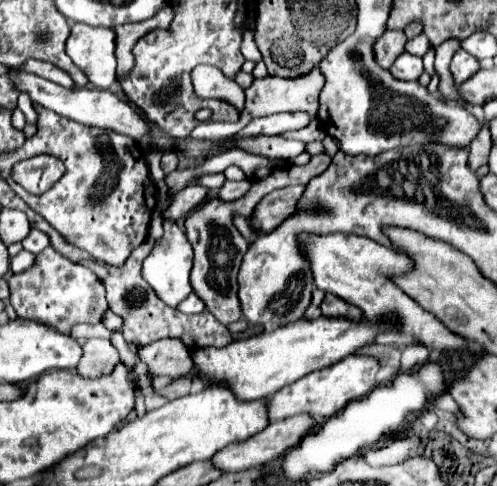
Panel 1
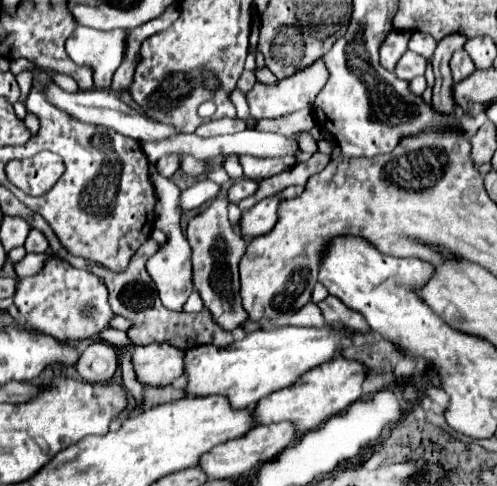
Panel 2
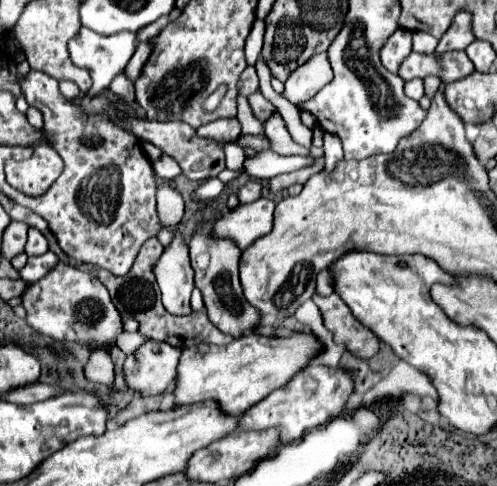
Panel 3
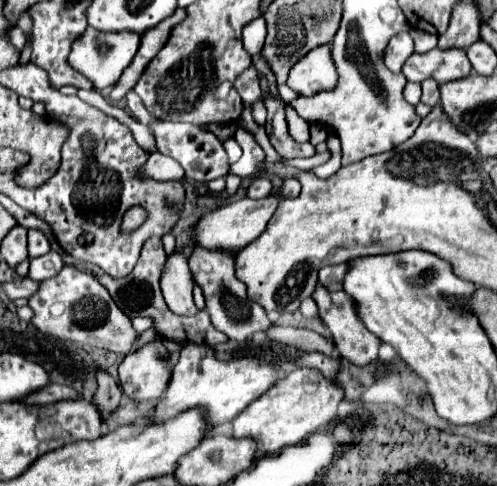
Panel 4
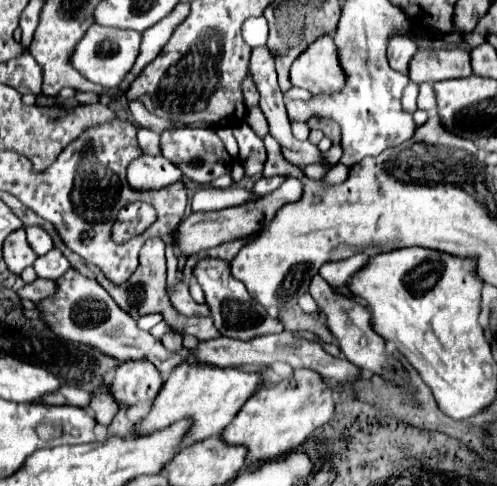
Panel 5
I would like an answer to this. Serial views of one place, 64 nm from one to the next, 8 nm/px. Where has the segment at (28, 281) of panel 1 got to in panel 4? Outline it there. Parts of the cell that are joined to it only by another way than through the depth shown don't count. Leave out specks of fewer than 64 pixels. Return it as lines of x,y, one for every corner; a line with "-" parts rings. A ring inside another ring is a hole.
64,266
58,276
44,280
40,292
28,300
28,306
34,310
34,326
60,340
92,344
124,356
144,346
138,342
138,332
132,328
130,318
116,306
108,290
92,274
80,272
74,266

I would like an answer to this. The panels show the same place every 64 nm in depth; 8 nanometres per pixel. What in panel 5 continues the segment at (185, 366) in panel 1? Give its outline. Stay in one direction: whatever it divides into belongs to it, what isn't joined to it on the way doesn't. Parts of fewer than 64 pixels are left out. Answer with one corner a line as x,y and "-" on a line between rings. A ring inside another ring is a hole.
124,362
116,370
114,380
106,386
118,404
134,406
142,400
154,400
162,386
162,378
148,362

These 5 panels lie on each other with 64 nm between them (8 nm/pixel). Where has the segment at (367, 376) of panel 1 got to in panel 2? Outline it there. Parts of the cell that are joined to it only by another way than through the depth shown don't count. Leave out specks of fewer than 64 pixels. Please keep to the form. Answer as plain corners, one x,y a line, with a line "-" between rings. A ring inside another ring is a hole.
346,358
330,360
326,364
320,364
304,372
292,386
262,398
258,406
252,410
252,414
254,414
254,420
262,426
268,426
274,422
290,422
296,434
302,436
318,428
328,418
344,412
352,402
356,402
362,396
362,384
364,384
364,366
360,362
346,360

